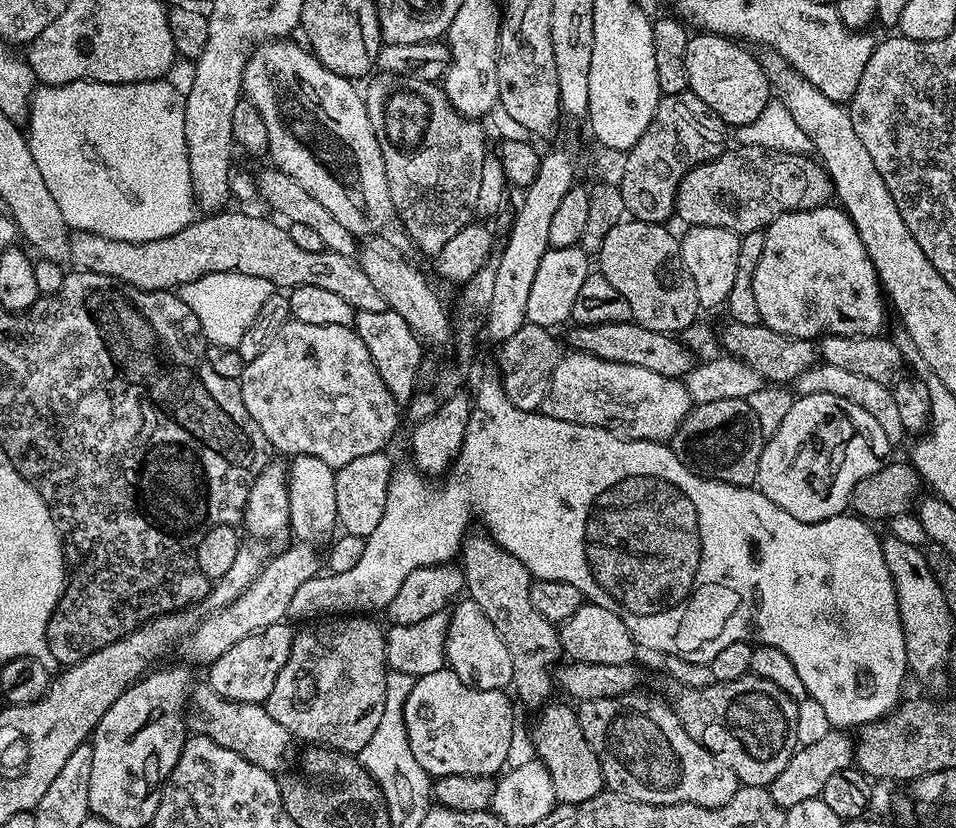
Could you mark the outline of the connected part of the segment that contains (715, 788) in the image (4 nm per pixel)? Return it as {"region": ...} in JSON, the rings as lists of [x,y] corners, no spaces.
{"region":[[[633,690],[627,696],[585,700],[578,715],[582,734],[600,763],[607,791],[647,804],[693,804],[721,808],[734,798],[740,779],[722,766],[682,726],[671,703]]]}

